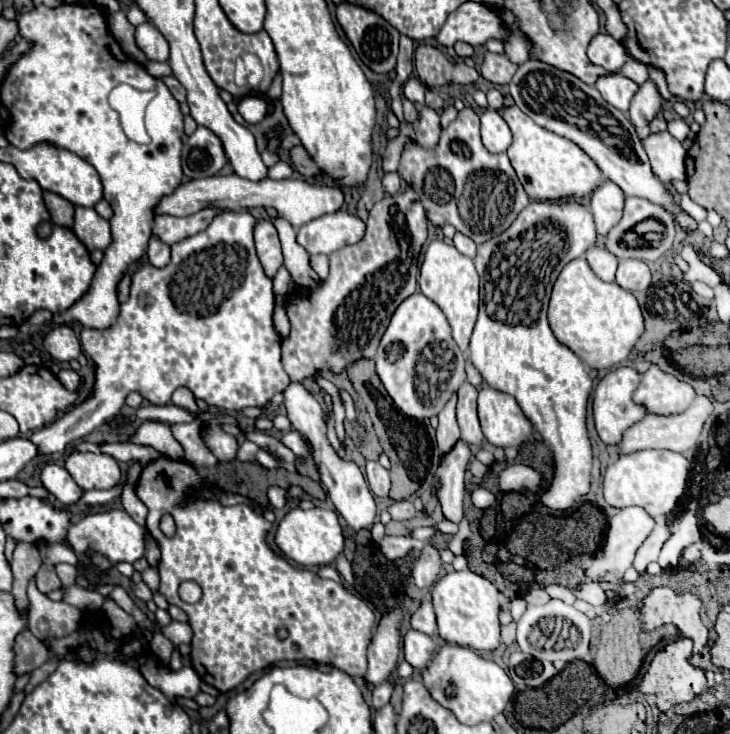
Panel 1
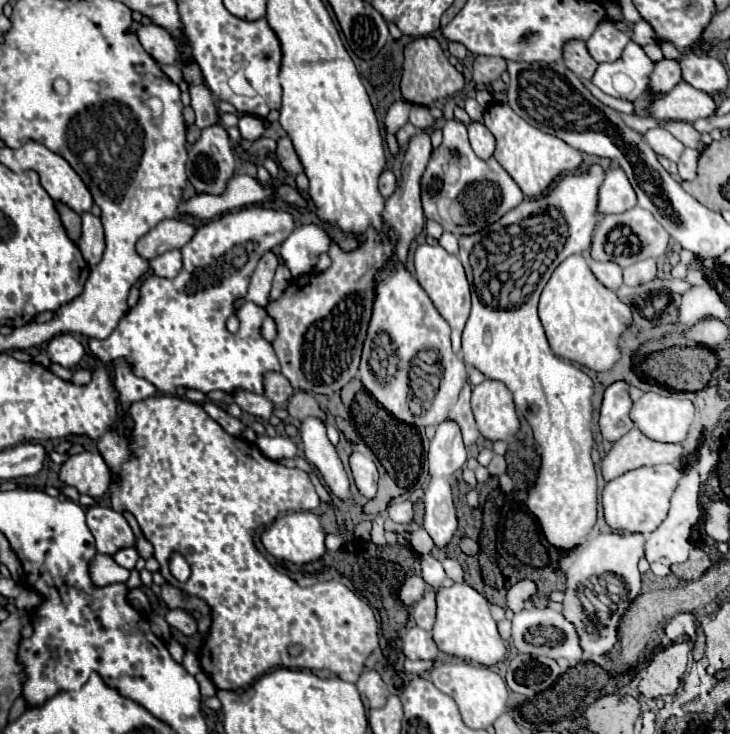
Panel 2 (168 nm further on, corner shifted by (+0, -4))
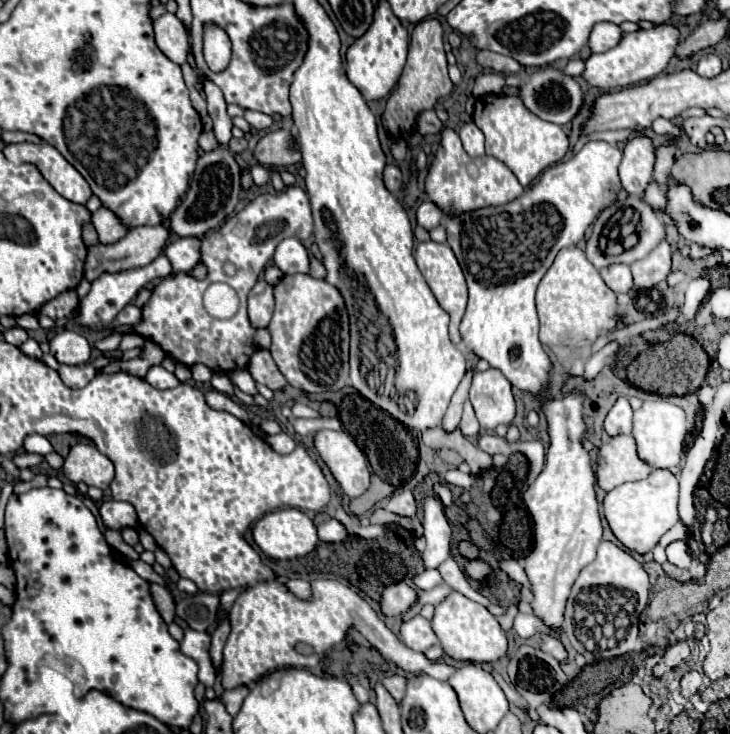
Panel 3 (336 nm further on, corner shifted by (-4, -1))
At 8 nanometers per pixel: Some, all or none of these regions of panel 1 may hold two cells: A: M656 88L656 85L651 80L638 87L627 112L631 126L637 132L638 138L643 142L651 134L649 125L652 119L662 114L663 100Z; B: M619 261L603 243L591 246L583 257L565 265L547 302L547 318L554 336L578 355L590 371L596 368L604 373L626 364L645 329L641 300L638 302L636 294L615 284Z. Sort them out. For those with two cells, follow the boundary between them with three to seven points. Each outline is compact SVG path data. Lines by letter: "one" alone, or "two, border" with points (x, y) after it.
A: one
B: two, border (584, 256), (587, 265), (597, 277), (605, 281), (614, 282)

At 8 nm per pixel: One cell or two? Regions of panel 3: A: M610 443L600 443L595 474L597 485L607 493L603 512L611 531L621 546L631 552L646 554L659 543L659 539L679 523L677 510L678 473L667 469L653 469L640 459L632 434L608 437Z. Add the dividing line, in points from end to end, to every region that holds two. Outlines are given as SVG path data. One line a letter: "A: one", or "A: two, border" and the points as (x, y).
A: two, border (653, 469), (644, 478), (623, 482), (607, 492)

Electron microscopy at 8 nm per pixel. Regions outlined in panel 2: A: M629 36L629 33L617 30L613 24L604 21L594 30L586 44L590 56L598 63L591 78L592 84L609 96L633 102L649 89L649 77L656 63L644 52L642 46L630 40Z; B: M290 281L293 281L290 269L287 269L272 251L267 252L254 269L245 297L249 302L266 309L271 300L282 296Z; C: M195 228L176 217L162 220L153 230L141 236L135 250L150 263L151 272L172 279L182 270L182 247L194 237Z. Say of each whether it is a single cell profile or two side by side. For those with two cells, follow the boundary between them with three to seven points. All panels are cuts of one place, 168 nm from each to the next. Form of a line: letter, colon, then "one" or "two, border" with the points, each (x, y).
A: two, border (630, 40), (623, 47), (617, 58), (612, 61), (601, 61), (598, 63)
B: two, border (280, 262), (274, 271), (271, 281), (268, 296), (270, 300)
C: two, border (180, 249), (168, 249), (148, 260)

